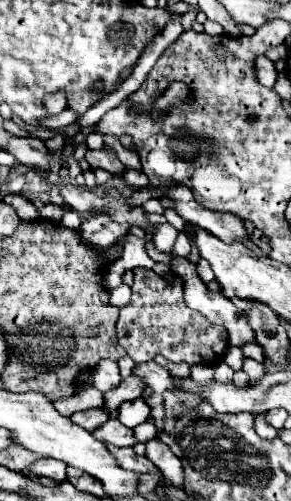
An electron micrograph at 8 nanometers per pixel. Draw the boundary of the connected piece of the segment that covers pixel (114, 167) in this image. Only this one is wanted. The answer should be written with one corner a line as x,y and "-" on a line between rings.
103,145
103,149
87,149
87,161
91,169
105,169
113,175
125,173
125,165
117,159
113,147
109,145

